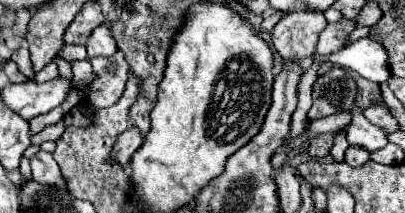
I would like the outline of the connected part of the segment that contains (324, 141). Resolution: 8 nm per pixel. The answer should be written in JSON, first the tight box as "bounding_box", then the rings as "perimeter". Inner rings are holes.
{"bounding_box":[309,133,333,157],"perimeter":[[[333,133],[317,135],[317,137],[311,139],[311,143],[309,143],[309,155],[311,155],[311,157],[325,157],[325,155],[329,155],[331,145],[333,145]]]}

